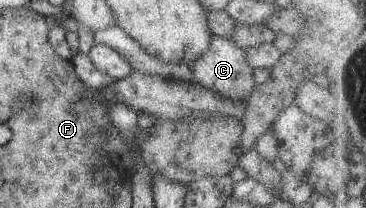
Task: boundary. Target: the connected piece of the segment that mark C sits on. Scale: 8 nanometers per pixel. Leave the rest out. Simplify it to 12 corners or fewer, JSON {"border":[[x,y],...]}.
{"border":[[211,35],[190,69],[194,83],[229,100],[255,85],[244,50]]}

